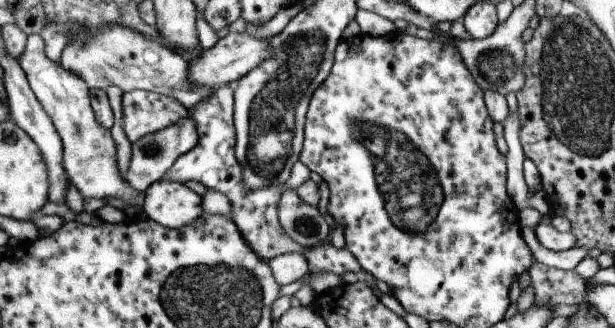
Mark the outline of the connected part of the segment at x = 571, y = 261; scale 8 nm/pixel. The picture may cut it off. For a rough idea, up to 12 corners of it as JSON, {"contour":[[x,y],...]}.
{"contour":[[529,227],[523,228],[534,261],[562,270],[573,268],[586,257],[587,248],[546,250]]}

